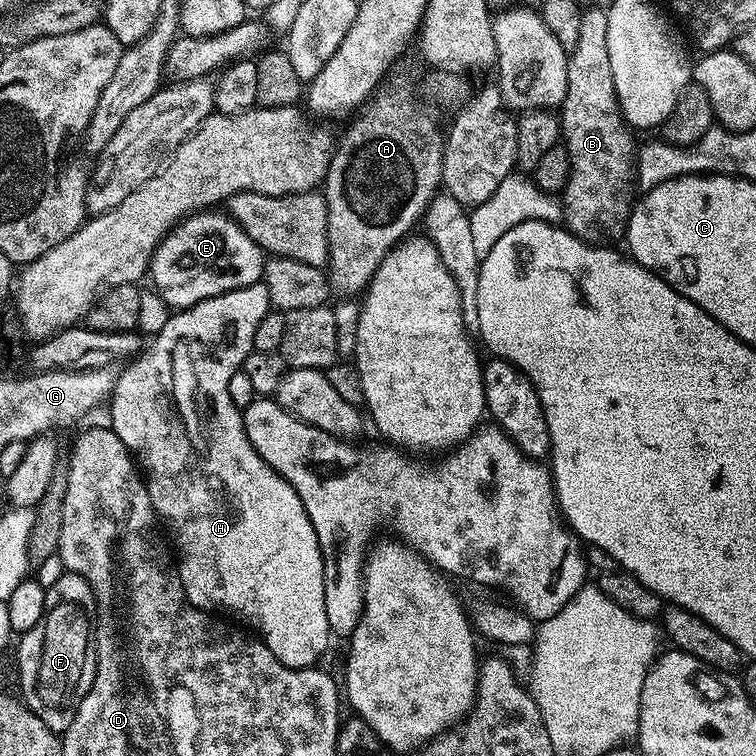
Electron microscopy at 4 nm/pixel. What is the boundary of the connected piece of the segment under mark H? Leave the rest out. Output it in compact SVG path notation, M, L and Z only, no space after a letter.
M263 282L251 284L248 288L239 288L223 292L217 296L206 298L198 302L193 308L182 308L171 313L169 321L166 322L160 333L151 337L143 354L137 355L128 365L125 372L121 371L116 378L116 385L112 388L110 397L111 430L122 438L122 442L132 453L137 465L142 469L148 485L150 502L157 517L164 520L172 527L172 540L175 555L178 557L178 571L180 581L184 587L184 597L196 608L203 612L213 614L224 614L220 612L236 612L240 620L249 624L247 627L253 633L259 634L269 650L280 659L283 664L291 668L310 668L317 663L316 660L328 648L330 633L326 622L326 594L324 593L324 568L316 568L316 552L318 546L318 534L304 536L304 520L308 515L302 506L302 498L292 491L290 482L282 478L272 467L266 463L250 446L250 440L246 438L244 429L244 417L241 409L230 402L230 378L241 371L245 358L254 350L254 330L258 330L258 322L266 318L270 311L267 296L267 286Z

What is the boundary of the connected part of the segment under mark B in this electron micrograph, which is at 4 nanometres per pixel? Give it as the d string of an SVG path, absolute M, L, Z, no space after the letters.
M585 7L581 11L581 20L578 42L571 48L568 58L566 98L558 112L562 143L567 148L572 163L570 178L562 193L562 203L568 231L589 242L608 242L611 236L616 236L619 232L621 235L626 228L626 220L622 215L625 211L624 196L620 191L623 190L624 179L630 176L630 169L634 164L633 133L620 114L620 103L614 90L614 74L610 74L610 50L606 50L606 11L603 7Z

